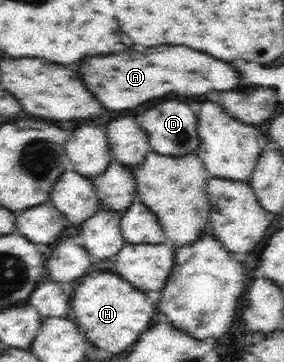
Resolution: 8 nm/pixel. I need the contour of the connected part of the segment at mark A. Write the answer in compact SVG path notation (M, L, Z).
M152 46L144 52L102 54L96 58L82 58L78 72L88 90L108 110L136 108L154 98L198 96L208 90L234 90L240 86L240 74L228 64L210 54L186 46Z

